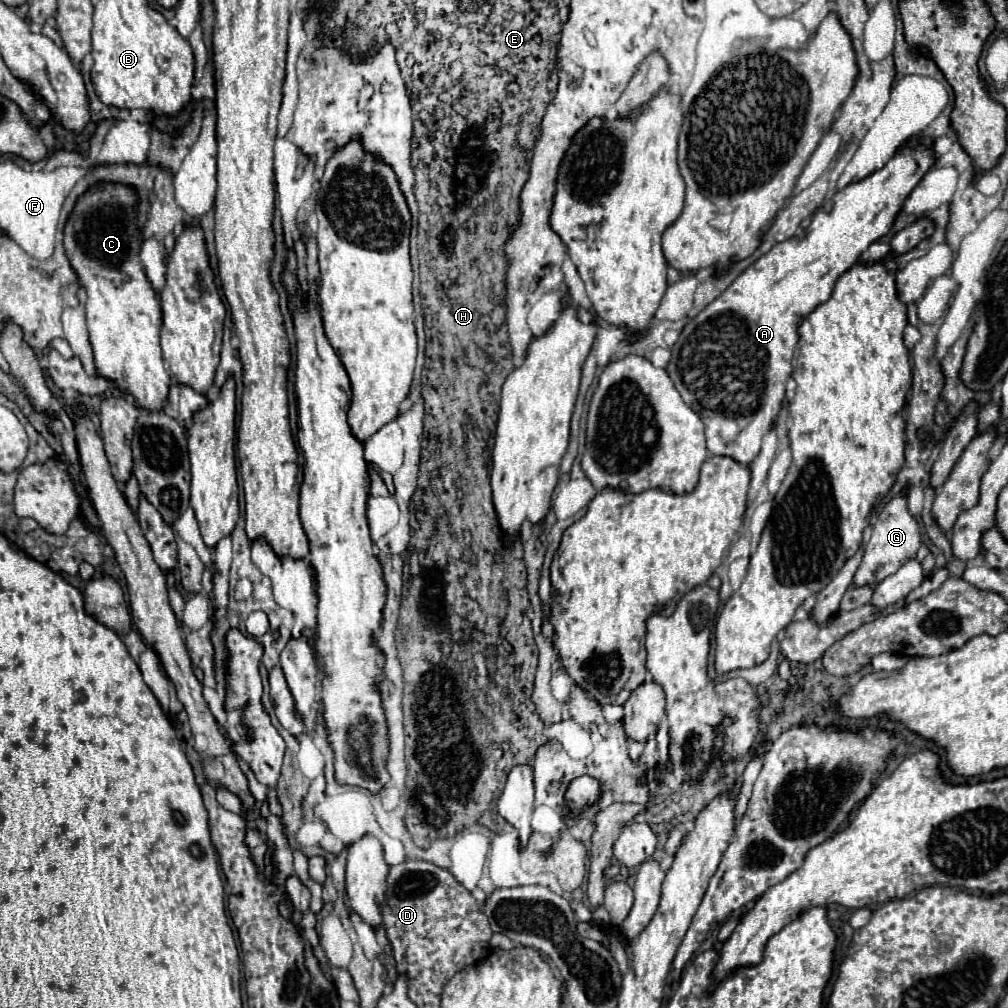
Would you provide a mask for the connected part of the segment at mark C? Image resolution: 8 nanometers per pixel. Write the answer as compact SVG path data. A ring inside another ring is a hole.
M100 181L82 193L64 227L66 257L86 289L86 323L96 369L122 391L132 393L146 409L162 409L170 375L160 351L160 297L140 261L142 233L138 225L140 195L134 187Z

